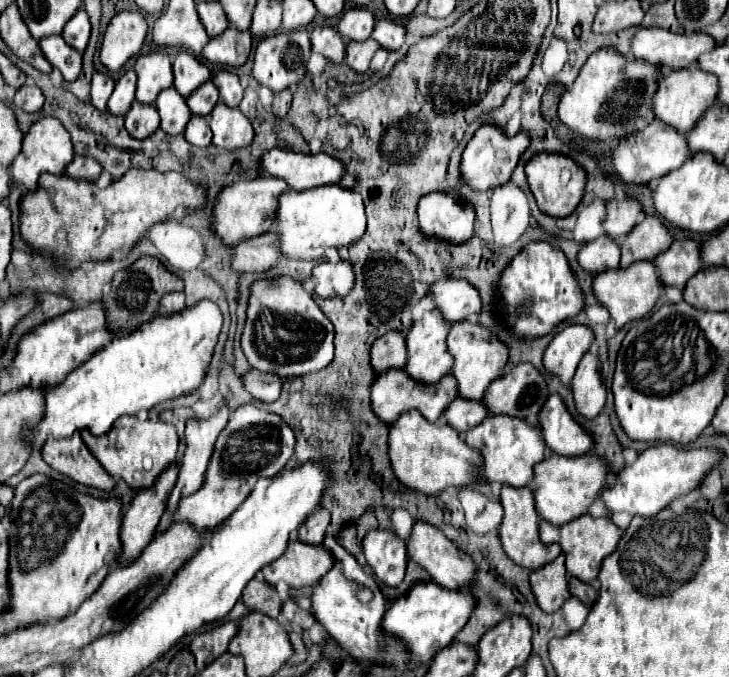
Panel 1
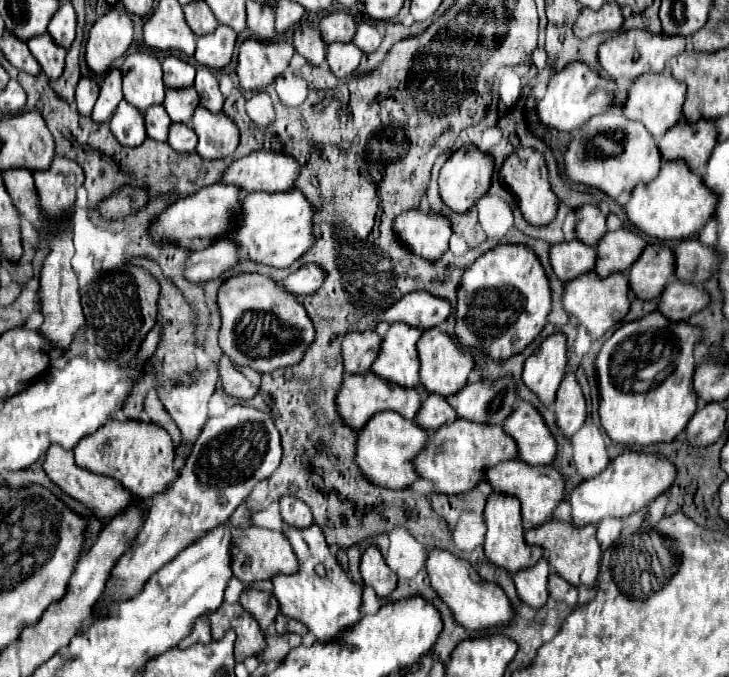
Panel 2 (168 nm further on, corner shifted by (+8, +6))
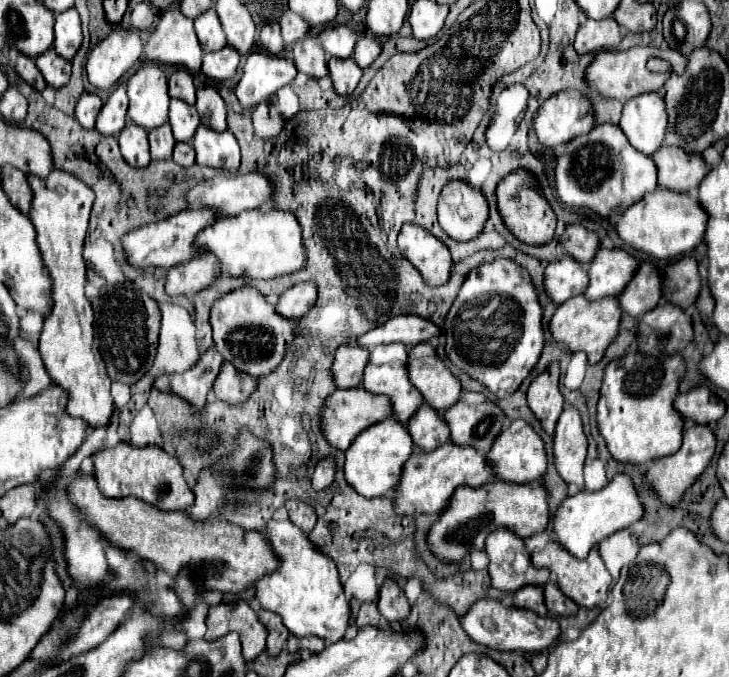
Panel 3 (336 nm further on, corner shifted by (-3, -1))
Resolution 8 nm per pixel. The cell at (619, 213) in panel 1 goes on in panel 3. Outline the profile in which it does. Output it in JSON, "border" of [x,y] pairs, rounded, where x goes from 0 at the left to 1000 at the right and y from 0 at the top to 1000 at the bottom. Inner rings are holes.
{"border":[[[797,329],[778,332],[770,359],[775,362],[775,371],[789,380],[797,388],[811,388],[819,368],[822,368],[822,347],[816,341],[802,338]]]}

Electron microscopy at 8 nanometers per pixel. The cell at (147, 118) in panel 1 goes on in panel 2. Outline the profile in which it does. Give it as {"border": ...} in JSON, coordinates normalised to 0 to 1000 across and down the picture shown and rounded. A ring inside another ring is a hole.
{"border":[[[167,148],[151,177],[151,195],[173,219],[192,216],[200,207],[195,165],[189,165],[189,160],[181,160],[181,154],[173,154],[173,148]]]}

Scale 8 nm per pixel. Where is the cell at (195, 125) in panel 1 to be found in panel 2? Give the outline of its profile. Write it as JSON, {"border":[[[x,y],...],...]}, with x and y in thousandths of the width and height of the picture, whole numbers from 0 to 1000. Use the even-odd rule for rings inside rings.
{"border":[[[236,183],[230,198],[230,213],[241,225],[266,225],[269,219],[269,195],[258,183]]]}

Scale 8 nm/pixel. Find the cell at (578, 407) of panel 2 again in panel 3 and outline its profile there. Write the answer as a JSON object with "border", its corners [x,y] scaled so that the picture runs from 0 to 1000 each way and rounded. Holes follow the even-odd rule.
{"border":[[[781,601],[770,610],[761,634],[761,690],[781,716],[800,716],[800,684],[805,672],[805,645],[797,610]]]}

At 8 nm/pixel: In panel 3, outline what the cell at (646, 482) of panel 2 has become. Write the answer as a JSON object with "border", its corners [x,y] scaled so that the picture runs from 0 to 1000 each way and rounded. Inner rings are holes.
{"border":[[[846,699],[833,719],[822,725],[794,725],[778,734],[761,755],[761,796],[789,823],[802,826],[808,811],[833,790],[857,781],[885,761],[877,725],[863,699]]]}

